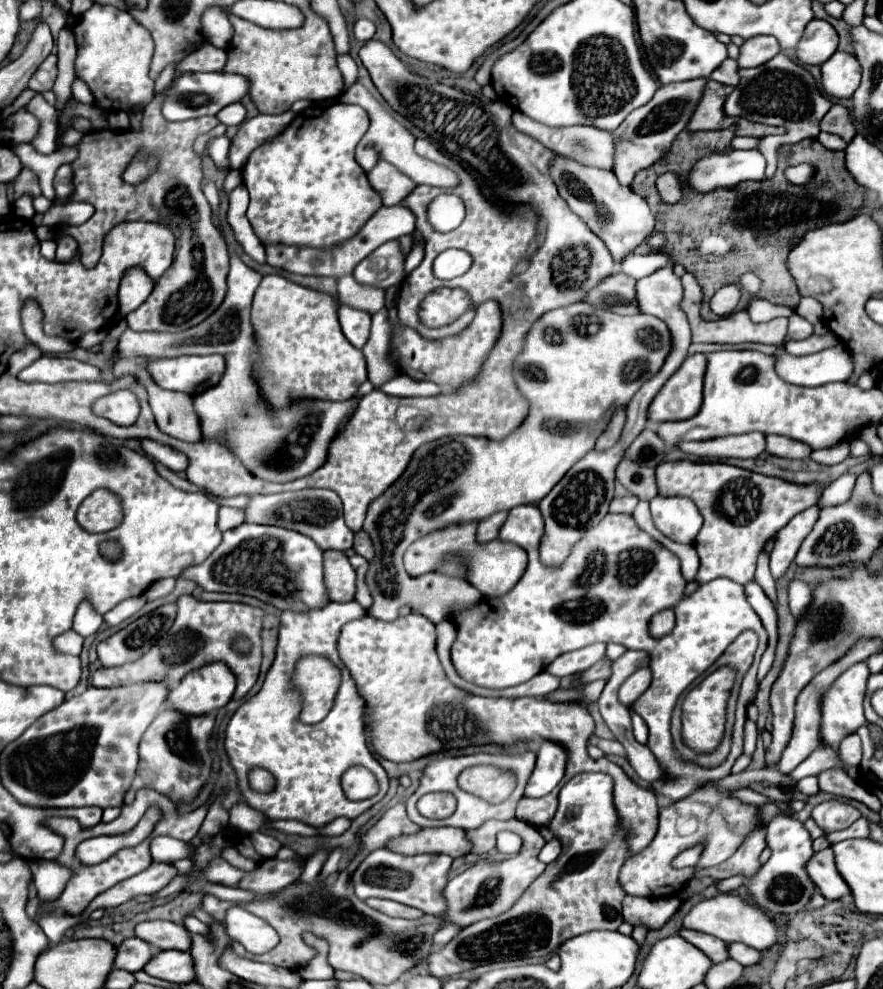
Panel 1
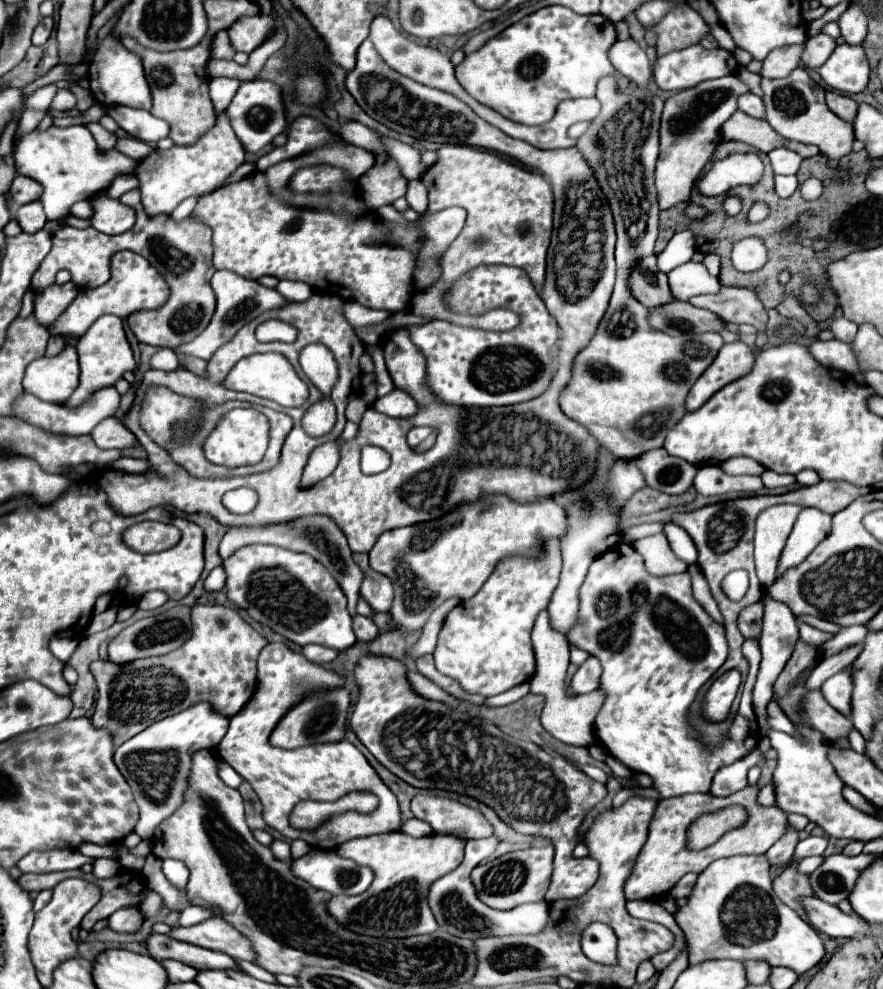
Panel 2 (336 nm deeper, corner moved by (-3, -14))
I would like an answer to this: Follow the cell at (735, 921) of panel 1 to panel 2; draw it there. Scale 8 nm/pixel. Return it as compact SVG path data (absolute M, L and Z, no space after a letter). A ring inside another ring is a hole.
M765 855L727 857L711 863L699 873L689 903L679 907L675 919L687 937L691 965L707 959L763 959L771 967L781 965L805 973L825 955L819 935L773 893Z

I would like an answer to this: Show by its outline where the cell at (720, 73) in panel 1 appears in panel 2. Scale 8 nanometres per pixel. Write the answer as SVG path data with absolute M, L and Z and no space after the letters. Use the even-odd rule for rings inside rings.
M747 93L747 95L739 95L739 109L751 117L763 117L763 101L761 97Z

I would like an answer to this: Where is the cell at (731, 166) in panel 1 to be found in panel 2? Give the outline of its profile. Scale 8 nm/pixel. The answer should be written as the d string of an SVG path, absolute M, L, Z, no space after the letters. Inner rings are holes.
M775 175L775 191L779 197L789 197L797 189L797 177L795 175Z

